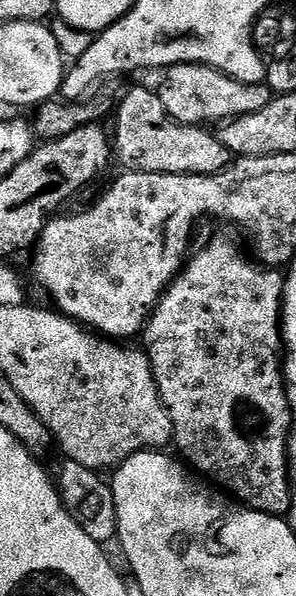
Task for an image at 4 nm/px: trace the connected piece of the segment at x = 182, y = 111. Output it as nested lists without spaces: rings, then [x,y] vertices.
[[[198,62],[170,66],[161,76],[159,93],[163,100],[163,108],[176,122],[182,122],[184,126],[213,124],[209,122],[224,124],[239,116],[247,116],[251,112],[267,108],[267,104],[271,104],[275,97],[264,82],[243,84],[215,68]]]

